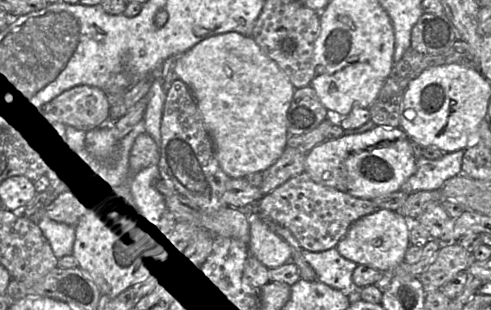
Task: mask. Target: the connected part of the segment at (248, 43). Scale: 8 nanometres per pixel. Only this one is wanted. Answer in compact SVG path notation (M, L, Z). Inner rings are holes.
M226 32L210 36L176 57L174 73L190 90L222 171L230 178L263 172L286 147L286 115L295 87L280 67L257 45L252 36Z

